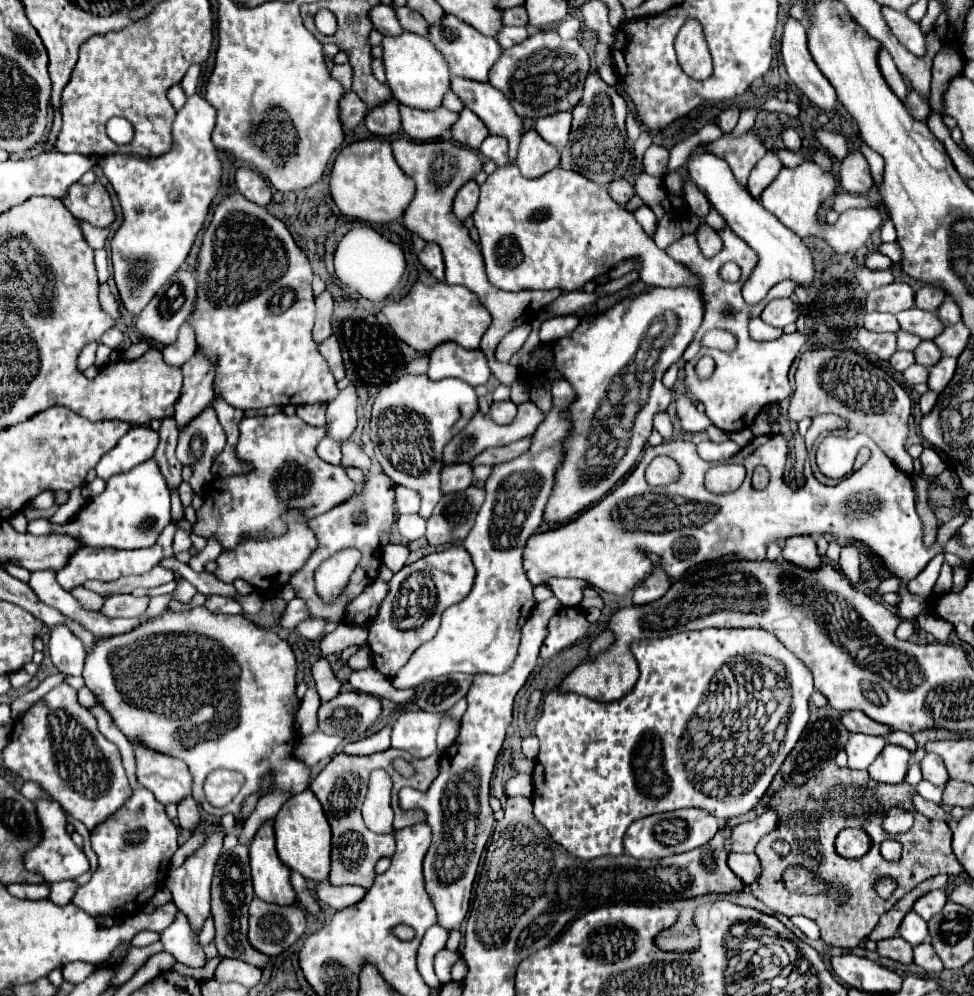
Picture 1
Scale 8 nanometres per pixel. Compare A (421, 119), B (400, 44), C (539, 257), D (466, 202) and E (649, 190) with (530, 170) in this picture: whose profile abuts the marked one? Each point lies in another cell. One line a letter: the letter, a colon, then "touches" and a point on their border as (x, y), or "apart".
A: apart
B: apart
C: touches (533, 177)
D: apart
E: apart

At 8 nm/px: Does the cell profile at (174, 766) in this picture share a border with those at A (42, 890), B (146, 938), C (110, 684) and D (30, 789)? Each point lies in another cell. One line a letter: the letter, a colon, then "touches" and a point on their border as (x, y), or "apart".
A: apart
B: apart
C: touches (172, 757)
D: apart

